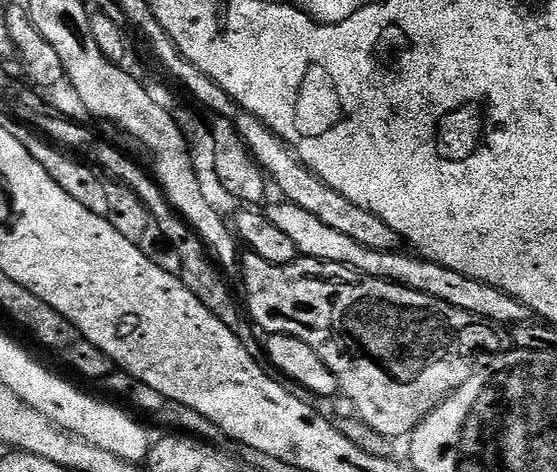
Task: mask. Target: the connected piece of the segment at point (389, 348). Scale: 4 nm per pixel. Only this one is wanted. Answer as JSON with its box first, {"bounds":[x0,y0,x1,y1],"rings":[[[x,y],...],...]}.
{"bounds":[239,250,513,439],"rings":[[[245,250],[239,271],[244,278],[244,291],[248,294],[246,311],[251,322],[268,335],[289,335],[310,345],[326,369],[334,373],[339,394],[344,394],[352,402],[356,410],[353,412],[366,421],[370,429],[378,429],[378,433],[387,439],[411,436],[412,430],[443,399],[453,395],[470,378],[481,360],[502,355],[513,346],[507,326],[489,323],[474,313],[438,301],[438,297],[363,275],[346,265],[303,257],[286,265],[274,265]]]}

